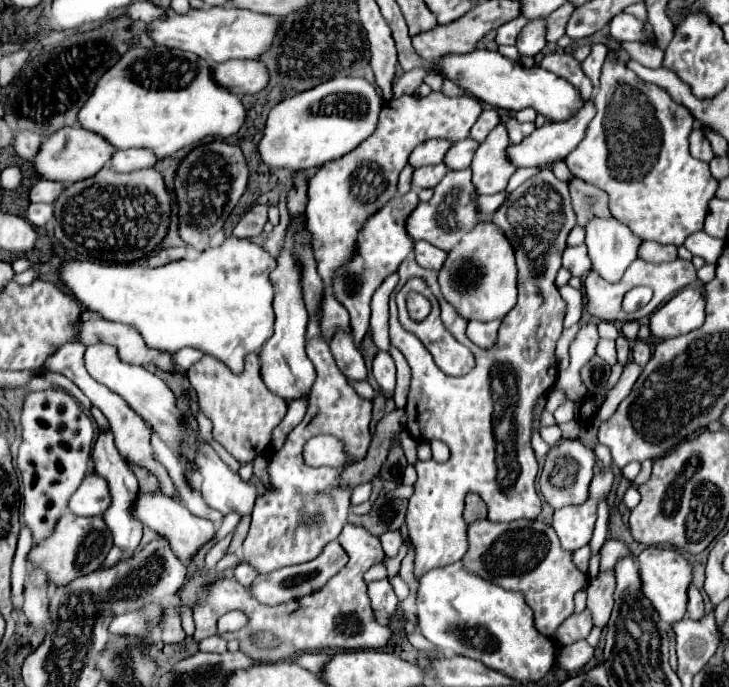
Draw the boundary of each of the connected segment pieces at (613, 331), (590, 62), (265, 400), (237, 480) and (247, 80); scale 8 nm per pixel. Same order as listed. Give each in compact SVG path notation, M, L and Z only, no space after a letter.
M598 321L598 333L604 339L616 339L620 335L620 331L616 329L616 325L608 323L608 321Z
M596 43L592 45L592 53L582 61L582 69L584 73L590 77L590 81L594 86L594 91L600 85L600 75L602 63L604 63L608 48L605 44Z
M254 353L246 355L242 373L232 373L220 359L204 355L188 369L188 381L198 393L200 411L212 421L212 437L240 463L252 461L268 447L272 429L286 415L284 399L272 395L264 385L260 377L260 363Z
M200 443L198 449L196 449L196 467L198 467L198 473L202 475L202 497L206 501L208 507L220 511L222 515L228 515L228 513L238 513L240 517L246 517L246 515L252 515L252 509L254 509L254 503L256 503L256 497L258 497L258 489L252 481L244 481L236 471L232 471L222 459L220 455L216 455L216 451L210 447L210 445L204 445Z
M224 61L214 63L214 81L218 87L232 91L234 95L258 93L268 83L268 71L258 61Z

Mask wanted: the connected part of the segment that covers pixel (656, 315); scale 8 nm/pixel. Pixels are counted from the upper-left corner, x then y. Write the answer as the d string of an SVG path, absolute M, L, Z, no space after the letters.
M696 287L676 293L666 305L650 315L652 337L664 341L694 331L704 323L704 297Z

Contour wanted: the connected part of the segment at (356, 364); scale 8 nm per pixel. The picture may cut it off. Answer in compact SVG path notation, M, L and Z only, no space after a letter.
M338 331L338 335L334 335L334 339L328 343L330 351L336 359L338 369L344 373L346 379L350 381L366 381L366 363L362 353L356 349L352 337L344 331Z

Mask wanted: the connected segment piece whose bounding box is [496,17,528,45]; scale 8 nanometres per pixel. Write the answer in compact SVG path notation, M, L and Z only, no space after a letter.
M518 17L518 19L514 19L514 21L506 23L506 25L502 25L502 27L498 29L496 43L498 43L498 45L514 45L514 43L516 43L516 37L518 37L518 33L522 31L522 27L524 27L526 21L528 21L528 19Z

